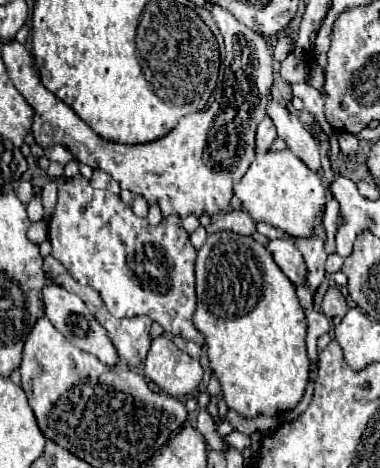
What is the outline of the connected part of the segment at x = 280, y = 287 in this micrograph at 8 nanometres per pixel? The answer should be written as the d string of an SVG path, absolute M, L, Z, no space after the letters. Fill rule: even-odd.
M214 232L208 236L208 240L204 242L204 246L198 250L198 258L196 258L196 294L198 294L198 308L194 314L194 326L206 336L206 344L208 344L208 358L210 358L210 366L214 370L214 374L220 380L222 392L224 392L224 400L228 404L228 408L234 408L238 414L246 416L246 418L254 418L258 414L278 414L278 412L288 412L292 410L304 396L306 384L308 384L308 370L310 370L310 362L306 356L306 316L304 316L304 308L298 302L296 296L296 286L284 276L284 272L278 268L278 264L274 262L272 254L266 250L266 246L258 244L252 236L242 236L236 232Z

